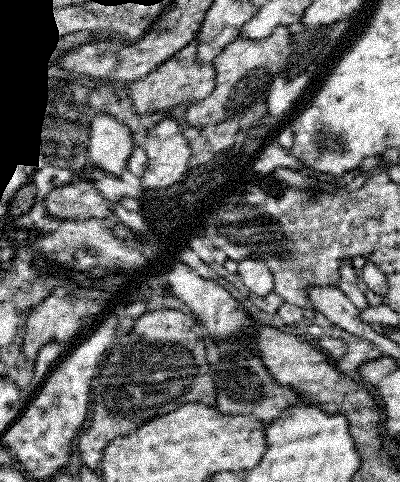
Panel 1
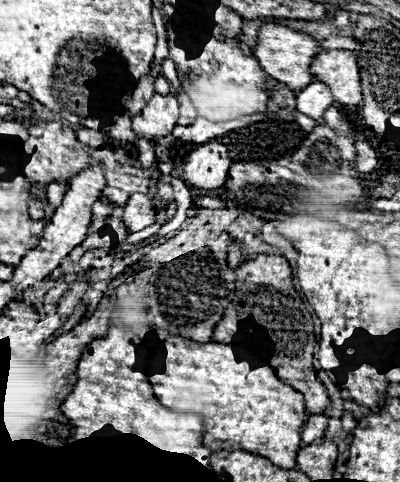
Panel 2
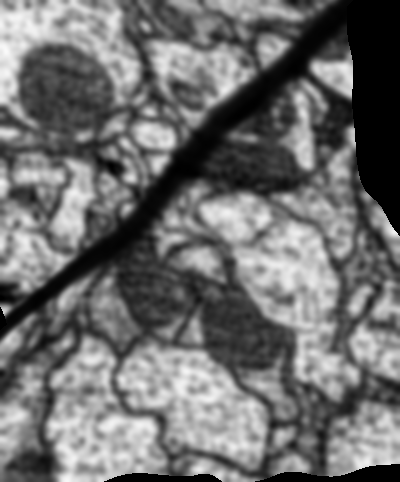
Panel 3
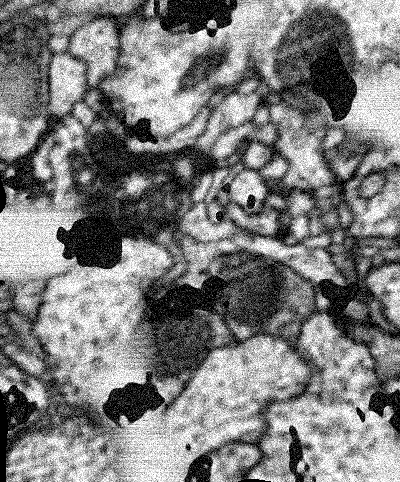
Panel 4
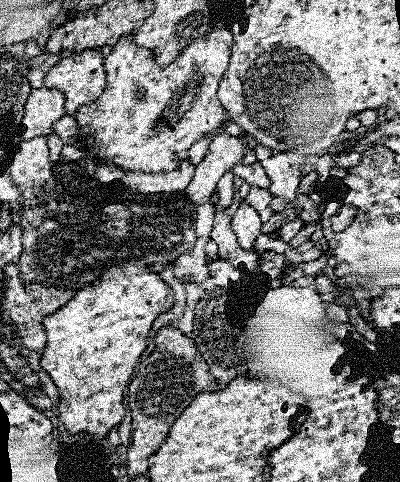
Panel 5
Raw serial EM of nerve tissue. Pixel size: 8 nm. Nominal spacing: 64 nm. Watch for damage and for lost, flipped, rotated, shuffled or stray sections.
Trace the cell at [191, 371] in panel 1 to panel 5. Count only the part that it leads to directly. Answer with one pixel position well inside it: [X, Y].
[166, 381]

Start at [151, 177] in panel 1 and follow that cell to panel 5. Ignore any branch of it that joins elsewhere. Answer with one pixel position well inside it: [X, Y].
[78, 75]

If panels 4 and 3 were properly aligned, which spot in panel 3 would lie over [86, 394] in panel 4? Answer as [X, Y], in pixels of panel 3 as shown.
[341, 372]

